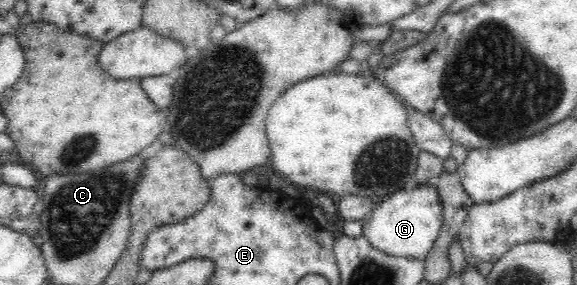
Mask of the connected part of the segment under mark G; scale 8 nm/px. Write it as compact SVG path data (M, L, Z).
M409 184L394 193L383 196L383 200L377 203L364 219L360 220L362 236L370 242L370 246L388 255L408 260L421 260L430 253L442 229L442 211L442 202L435 185Z

